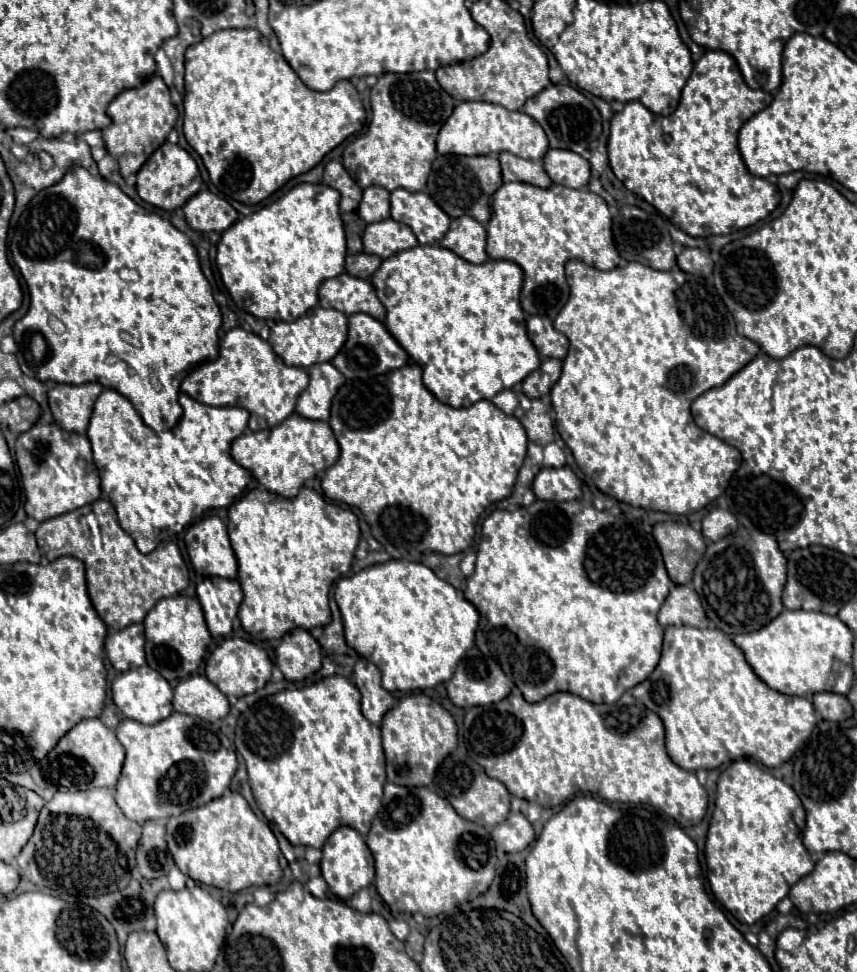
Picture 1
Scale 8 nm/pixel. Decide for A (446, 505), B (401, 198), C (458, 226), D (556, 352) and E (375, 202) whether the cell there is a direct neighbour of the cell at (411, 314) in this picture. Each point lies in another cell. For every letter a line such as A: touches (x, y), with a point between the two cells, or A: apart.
A: touches (436, 396)
B: touches (429, 244)
C: touches (461, 256)
D: touches (531, 340)
E: apart

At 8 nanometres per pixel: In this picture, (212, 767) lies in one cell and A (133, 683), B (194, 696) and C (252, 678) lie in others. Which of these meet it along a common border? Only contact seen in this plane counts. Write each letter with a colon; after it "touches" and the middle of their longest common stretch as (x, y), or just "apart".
A: touches (148, 724)
B: touches (196, 716)
C: apart

